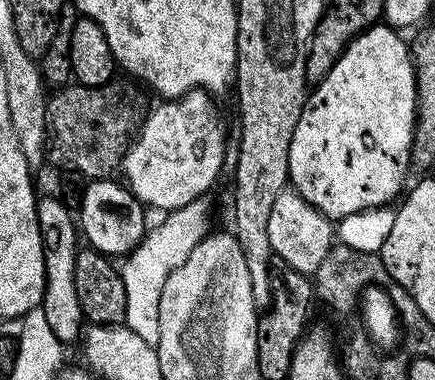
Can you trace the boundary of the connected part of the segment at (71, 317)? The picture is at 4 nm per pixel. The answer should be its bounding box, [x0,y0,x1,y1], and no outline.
[35,196,85,343]

